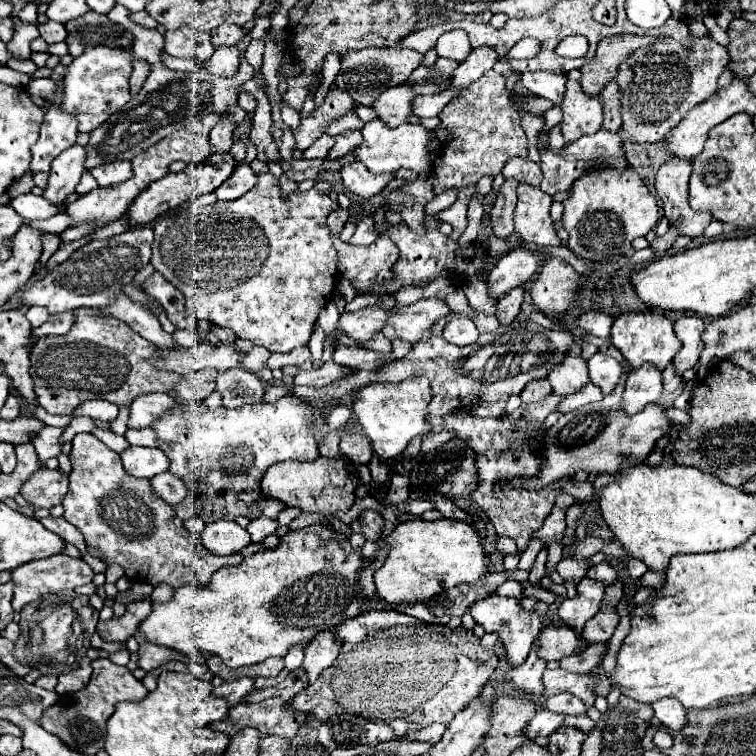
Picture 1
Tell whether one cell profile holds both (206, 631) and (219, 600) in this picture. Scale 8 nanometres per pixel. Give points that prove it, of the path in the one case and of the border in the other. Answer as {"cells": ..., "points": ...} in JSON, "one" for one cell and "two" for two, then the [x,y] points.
{"cells":"one","points":[[216,616]]}

